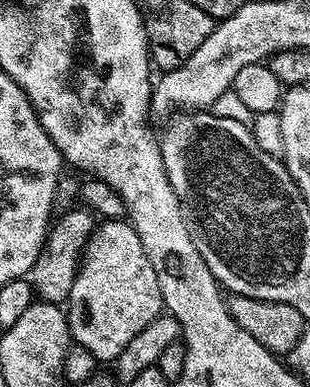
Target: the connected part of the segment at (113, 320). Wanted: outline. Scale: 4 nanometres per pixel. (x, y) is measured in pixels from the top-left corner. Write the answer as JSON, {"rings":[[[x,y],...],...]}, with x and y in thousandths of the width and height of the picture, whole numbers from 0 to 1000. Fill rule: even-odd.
{"rings":[[[406,563],[332,566],[287,615],[226,752],[219,824],[235,886],[281,899],[306,933],[377,933],[400,894],[526,806],[510,711],[429,576]]]}

